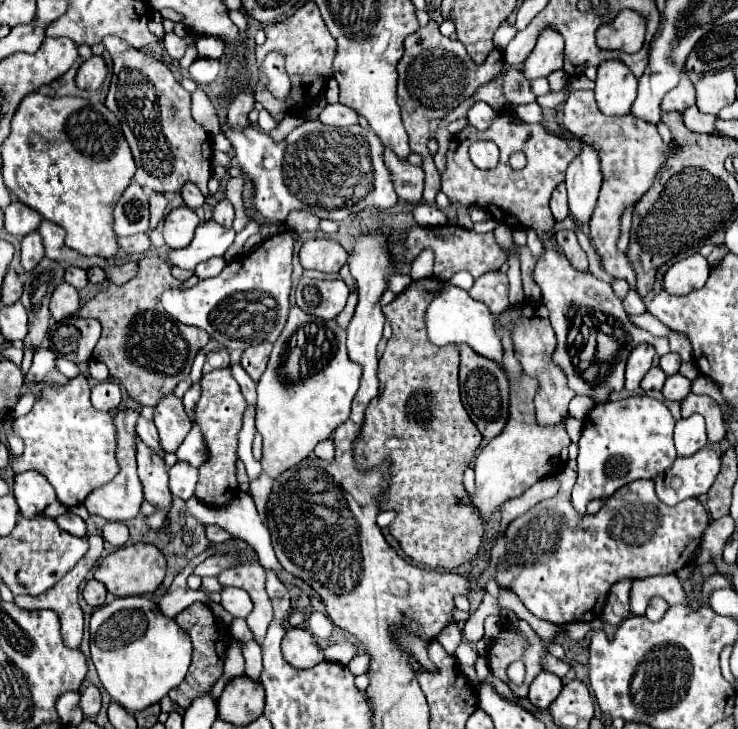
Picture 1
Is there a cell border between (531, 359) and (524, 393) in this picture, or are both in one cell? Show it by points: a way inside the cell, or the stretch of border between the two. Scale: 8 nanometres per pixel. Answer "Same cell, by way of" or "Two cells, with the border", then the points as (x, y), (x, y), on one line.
Two cells, with the border (524, 374), (528, 375), (528, 377), (534, 378), (538, 382), (538, 390), (533, 400), (538, 425), (556, 426), (564, 422)

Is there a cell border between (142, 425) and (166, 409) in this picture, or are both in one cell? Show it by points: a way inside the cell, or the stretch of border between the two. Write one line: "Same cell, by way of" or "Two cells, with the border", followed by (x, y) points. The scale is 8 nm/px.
Two cells, with the border (153, 421), (156, 424), (159, 433), (160, 445), (162, 446), (162, 449), (165, 451), (165, 453)

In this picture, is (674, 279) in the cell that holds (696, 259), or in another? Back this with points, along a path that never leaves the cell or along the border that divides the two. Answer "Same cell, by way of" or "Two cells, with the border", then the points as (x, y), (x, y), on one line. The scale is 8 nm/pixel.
Same cell, by way of (675, 275)

